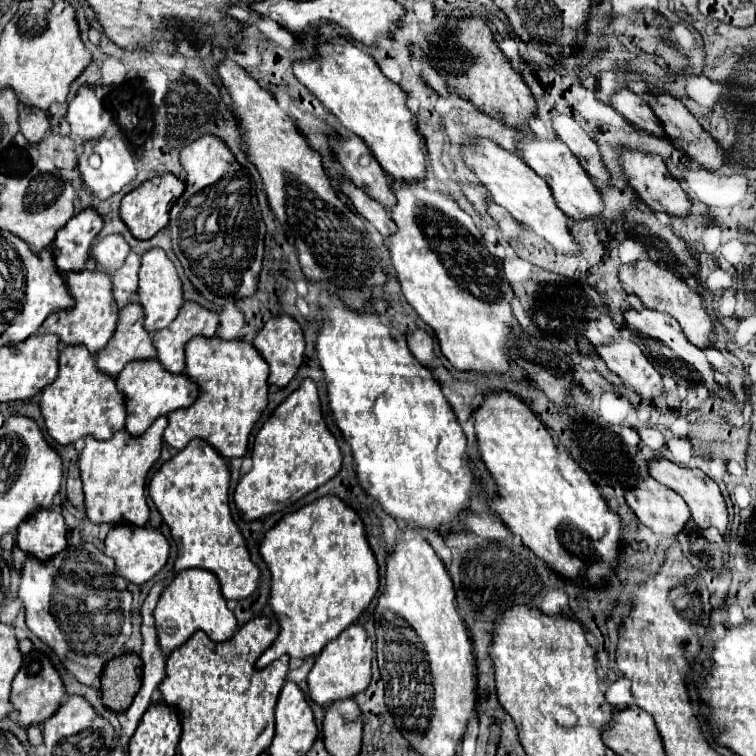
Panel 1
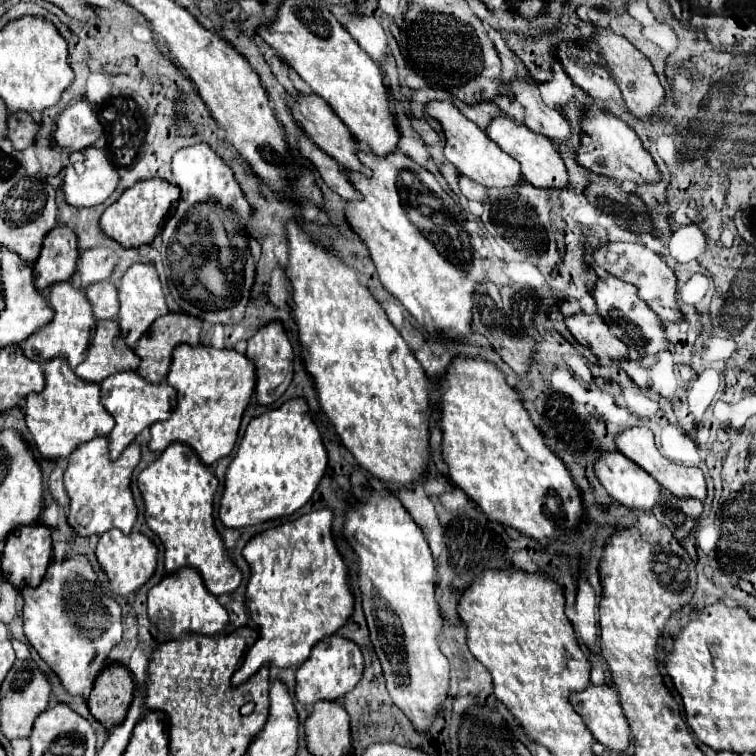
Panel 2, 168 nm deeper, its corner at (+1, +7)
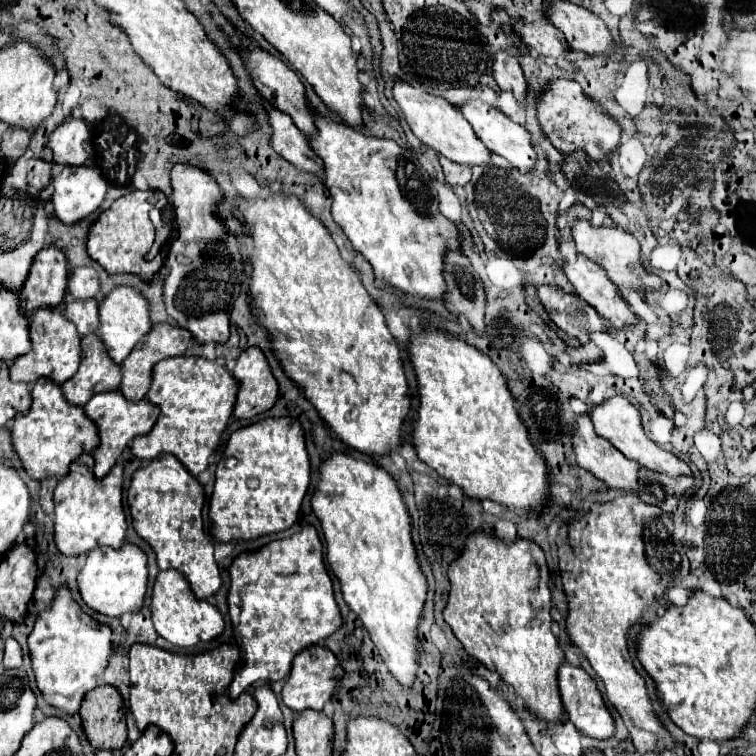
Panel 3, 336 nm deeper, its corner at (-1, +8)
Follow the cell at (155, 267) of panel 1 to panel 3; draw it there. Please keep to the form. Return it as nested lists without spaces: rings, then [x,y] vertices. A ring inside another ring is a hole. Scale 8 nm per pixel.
[[[119,286],[115,290],[109,292],[109,296],[105,296],[99,302],[99,340],[103,342],[109,358],[117,364],[121,364],[127,354],[133,350],[133,346],[139,342],[139,338],[143,338],[151,328],[151,320],[149,320],[149,304],[147,300],[135,292],[129,286]]]

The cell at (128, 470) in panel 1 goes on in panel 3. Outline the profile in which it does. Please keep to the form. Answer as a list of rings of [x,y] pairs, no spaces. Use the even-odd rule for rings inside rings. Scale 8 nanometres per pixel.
[[[83,454],[71,466],[71,472],[59,480],[53,500],[55,500],[55,544],[63,556],[81,556],[97,546],[121,548],[125,542],[127,518],[121,504],[123,496],[123,466],[117,464],[109,470],[103,480],[93,476],[93,458]]]

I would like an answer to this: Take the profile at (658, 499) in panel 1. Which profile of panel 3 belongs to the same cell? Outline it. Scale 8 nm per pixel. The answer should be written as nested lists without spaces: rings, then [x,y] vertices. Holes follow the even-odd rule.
[[[583,414],[583,416],[577,416],[573,422],[571,422],[571,442],[573,442],[573,450],[575,450],[575,456],[577,456],[577,464],[585,470],[589,470],[591,474],[595,474],[601,482],[605,482],[607,486],[611,488],[619,488],[619,490],[633,490],[637,492],[639,484],[637,484],[637,462],[625,458],[611,442],[605,442],[603,438],[597,438],[595,436],[595,430],[593,430],[593,424],[589,422],[589,416]]]

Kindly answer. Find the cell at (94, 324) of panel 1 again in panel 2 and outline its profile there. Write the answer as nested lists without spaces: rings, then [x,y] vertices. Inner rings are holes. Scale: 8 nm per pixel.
[[[69,281],[63,283],[55,283],[51,287],[49,293],[49,303],[55,309],[55,317],[41,327],[39,331],[35,331],[27,341],[21,343],[23,351],[27,351],[27,355],[37,355],[39,361],[49,361],[51,357],[67,357],[71,367],[75,369],[79,363],[83,363],[83,355],[89,349],[89,343],[95,335],[95,327],[97,327],[97,319],[93,313],[93,305],[85,295],[85,289],[81,287],[73,287]]]

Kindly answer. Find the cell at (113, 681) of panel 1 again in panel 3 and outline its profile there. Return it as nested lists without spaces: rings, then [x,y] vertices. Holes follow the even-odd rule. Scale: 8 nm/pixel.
[[[97,686],[81,704],[81,726],[93,750],[121,750],[127,742],[125,704],[113,686]]]

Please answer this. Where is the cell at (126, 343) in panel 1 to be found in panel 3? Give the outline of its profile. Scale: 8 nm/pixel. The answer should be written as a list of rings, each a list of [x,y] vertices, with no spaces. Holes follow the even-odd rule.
[[[95,334],[81,338],[81,362],[73,378],[69,378],[61,392],[71,406],[85,406],[93,394],[115,390],[121,382],[121,370],[105,354],[105,346]]]

